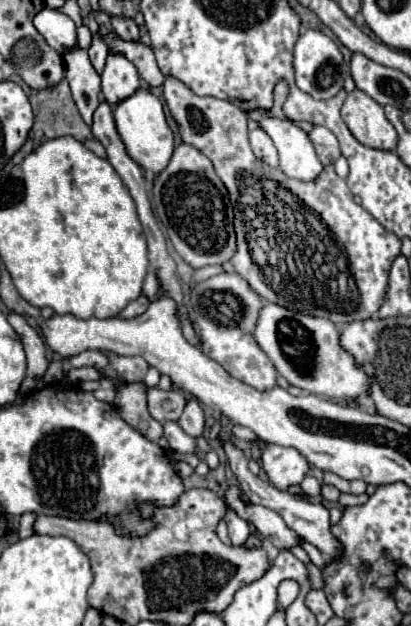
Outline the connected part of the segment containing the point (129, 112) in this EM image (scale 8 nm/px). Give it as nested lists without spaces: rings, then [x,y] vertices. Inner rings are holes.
[[[139,88],[133,96],[117,102],[113,106],[113,118],[115,118],[117,132],[123,140],[129,156],[133,156],[133,160],[137,164],[141,164],[143,170],[151,170],[153,174],[159,174],[169,164],[169,158],[175,148],[173,146],[173,132],[167,126],[161,100],[151,90]]]

